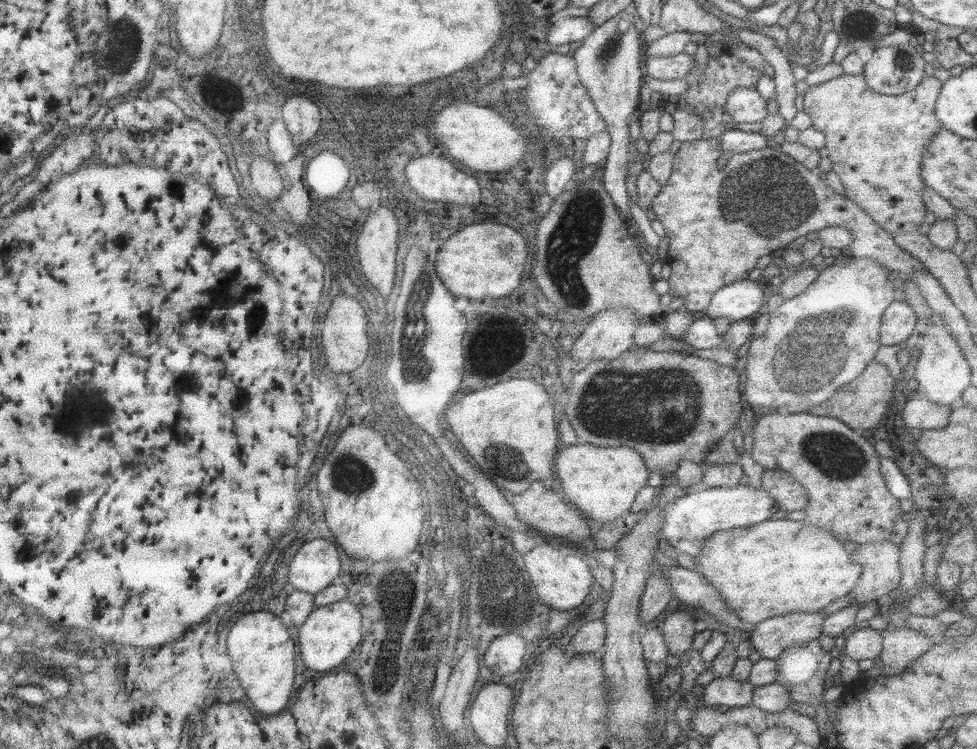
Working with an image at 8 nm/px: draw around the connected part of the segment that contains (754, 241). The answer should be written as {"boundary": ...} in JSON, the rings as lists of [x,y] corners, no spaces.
{"boundary":[[[715,137],[681,142],[677,153],[672,156],[669,178],[657,196],[653,197],[649,210],[661,223],[667,236],[665,261],[671,268],[667,293],[671,297],[683,298],[682,308],[696,316],[702,314],[710,296],[718,288],[745,279],[758,258],[767,256],[777,248],[788,248],[799,236],[831,226],[840,226],[850,232],[850,257],[869,258],[883,268],[907,275],[908,278],[915,271],[923,269],[908,252],[893,242],[889,232],[877,226],[877,222],[873,222],[859,206],[844,195],[833,193],[819,179],[816,171],[809,171],[776,146],[724,156]]]}

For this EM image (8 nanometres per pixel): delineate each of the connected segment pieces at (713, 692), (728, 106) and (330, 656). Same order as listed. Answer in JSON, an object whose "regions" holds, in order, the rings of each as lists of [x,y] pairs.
{"regions":[[[[730,676],[725,678],[713,678],[703,686],[701,696],[697,698],[698,706],[727,706],[739,708],[750,704],[754,687],[748,681],[733,680]]],[[[736,88],[727,95],[726,103],[723,108],[733,119],[732,122],[761,122],[767,116],[766,100],[763,99],[754,88]]],[[[345,600],[313,609],[299,626],[299,634],[297,634],[296,647],[305,668],[323,672],[341,664],[361,640],[362,629],[359,626],[361,626],[361,616],[357,608]]]]}

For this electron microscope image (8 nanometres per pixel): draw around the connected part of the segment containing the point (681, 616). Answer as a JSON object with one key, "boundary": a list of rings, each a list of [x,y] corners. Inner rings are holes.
{"boundary":[[[680,608],[659,624],[663,642],[671,656],[680,657],[692,648],[694,621]]]}

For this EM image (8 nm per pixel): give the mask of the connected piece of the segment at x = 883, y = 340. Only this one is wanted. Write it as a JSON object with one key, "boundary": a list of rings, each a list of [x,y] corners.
{"boundary":[[[895,299],[880,318],[878,339],[883,346],[901,344],[912,333],[916,323],[914,310],[903,300]]]}

